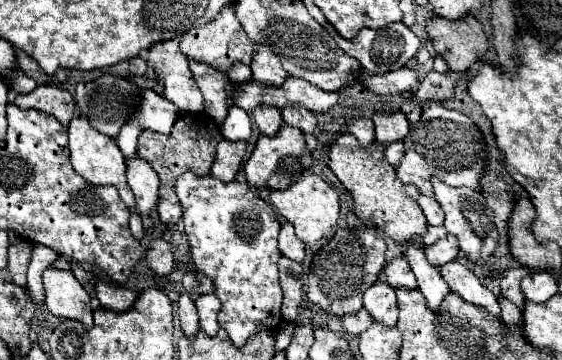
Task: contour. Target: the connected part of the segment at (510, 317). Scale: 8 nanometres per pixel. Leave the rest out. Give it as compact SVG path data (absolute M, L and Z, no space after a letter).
M499 298L499 306L501 306L501 320L507 324L507 326L511 326L511 328L519 328L519 330L523 330L523 324L521 324L521 318L523 318L523 314L521 314L521 310L513 304L513 302L509 302L507 298Z

